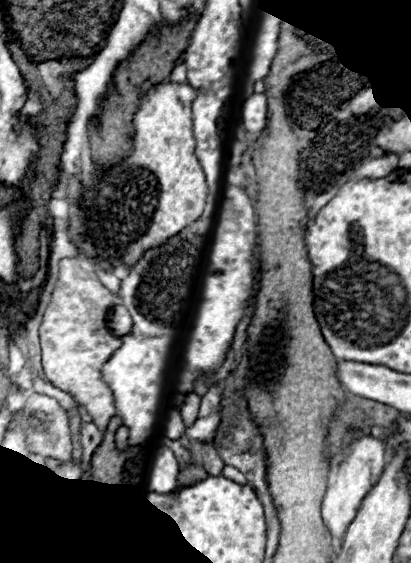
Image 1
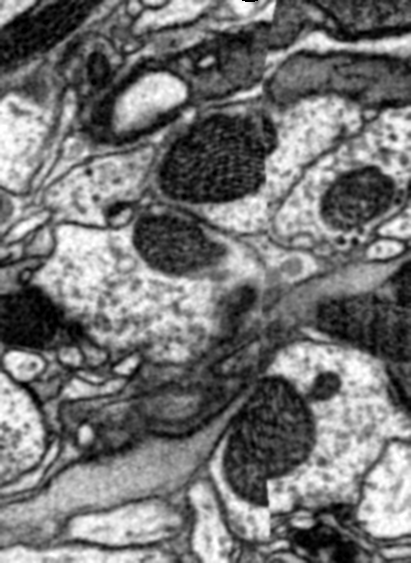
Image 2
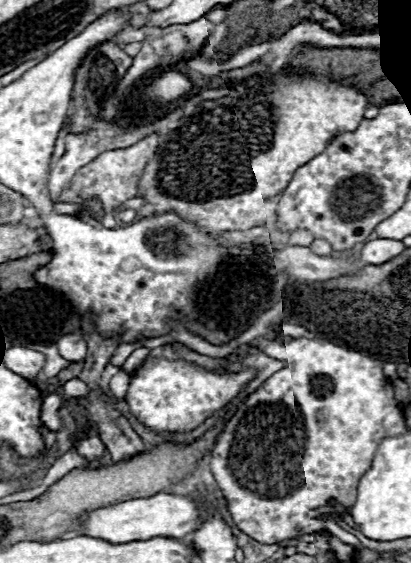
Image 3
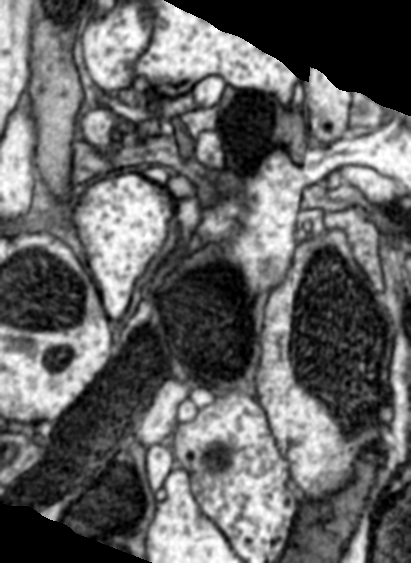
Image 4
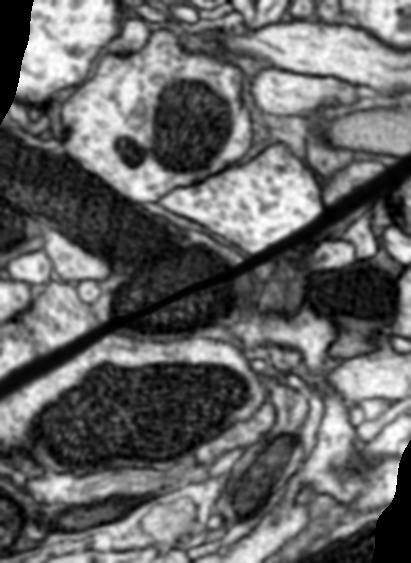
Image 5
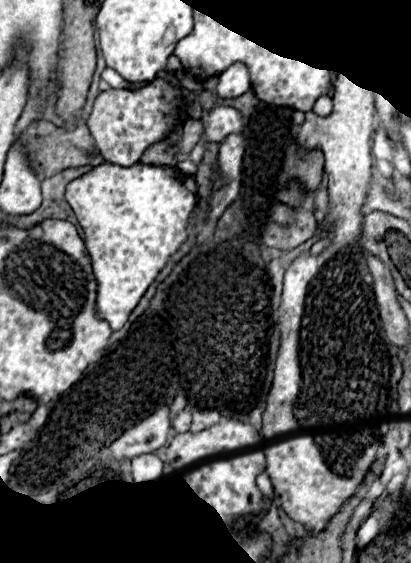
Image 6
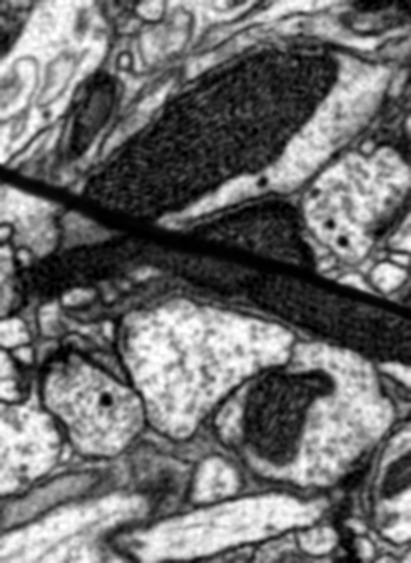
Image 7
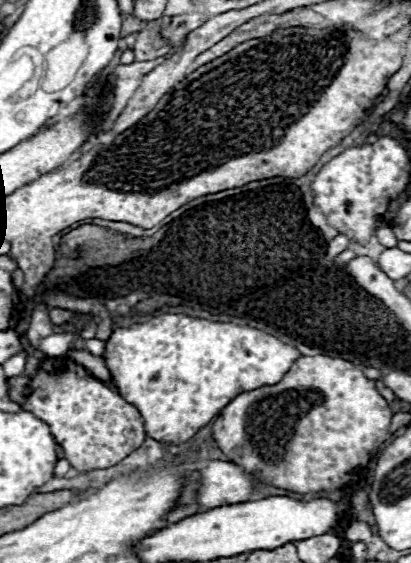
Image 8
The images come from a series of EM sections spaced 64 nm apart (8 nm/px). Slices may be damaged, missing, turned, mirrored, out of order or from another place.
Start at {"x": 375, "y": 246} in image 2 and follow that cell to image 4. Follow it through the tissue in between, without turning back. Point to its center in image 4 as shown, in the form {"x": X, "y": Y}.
{"x": 158, "y": 461}

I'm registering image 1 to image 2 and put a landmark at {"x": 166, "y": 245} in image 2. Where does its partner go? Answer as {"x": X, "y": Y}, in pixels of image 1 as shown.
{"x": 174, "y": 297}

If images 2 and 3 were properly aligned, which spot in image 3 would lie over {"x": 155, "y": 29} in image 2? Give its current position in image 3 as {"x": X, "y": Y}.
{"x": 158, "y": 27}

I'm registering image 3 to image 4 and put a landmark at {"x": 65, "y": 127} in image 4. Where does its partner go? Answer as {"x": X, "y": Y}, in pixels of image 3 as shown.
{"x": 105, "y": 482}

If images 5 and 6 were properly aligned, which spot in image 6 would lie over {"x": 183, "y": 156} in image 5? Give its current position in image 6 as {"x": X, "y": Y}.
{"x": 71, "y": 289}

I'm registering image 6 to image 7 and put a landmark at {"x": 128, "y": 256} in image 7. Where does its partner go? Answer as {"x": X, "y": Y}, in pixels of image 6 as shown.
{"x": 248, "y": 214}

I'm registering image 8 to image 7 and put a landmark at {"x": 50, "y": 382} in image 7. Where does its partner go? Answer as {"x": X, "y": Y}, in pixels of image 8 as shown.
{"x": 45, "y": 396}

